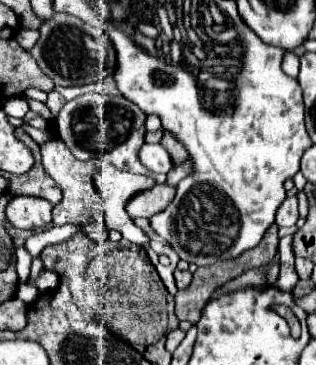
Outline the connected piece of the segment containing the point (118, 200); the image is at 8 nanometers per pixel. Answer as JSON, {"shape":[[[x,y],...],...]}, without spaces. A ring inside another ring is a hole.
{"shape":[[[104,163],[94,177],[94,185],[102,197],[108,229],[120,231],[126,241],[132,241],[136,245],[148,245],[148,235],[132,223],[124,207],[130,197],[134,197],[142,189],[152,187],[154,181],[150,177],[126,173],[112,167],[110,163]]]}

